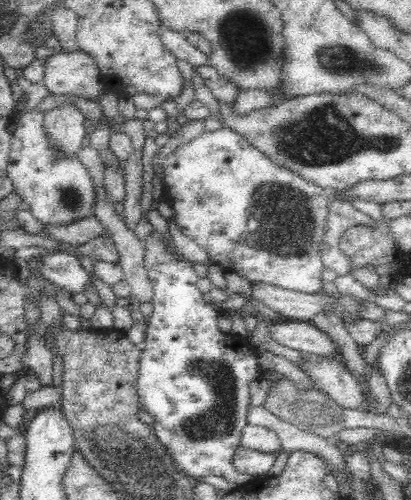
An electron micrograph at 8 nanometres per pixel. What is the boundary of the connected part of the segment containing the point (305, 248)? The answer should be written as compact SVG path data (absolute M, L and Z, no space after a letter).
M222 127L218 131L205 131L201 133L190 143L177 147L175 151L164 161L164 195L171 202L173 217L177 227L183 235L193 239L199 247L207 251L207 255L212 263L216 264L222 270L227 272L236 272L239 276L251 281L251 283L265 282L271 285L277 285L283 289L291 289L305 293L323 293L323 266L322 260L322 239L326 232L326 221L328 216L328 205L331 200L329 190L305 181L302 177L295 175L289 169L277 166L269 160L265 154L253 147L241 135L238 135L233 129Z

